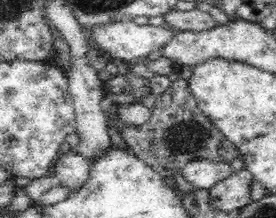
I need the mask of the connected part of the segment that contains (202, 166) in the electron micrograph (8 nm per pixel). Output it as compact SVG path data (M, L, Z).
M191 160L184 164L181 168L184 179L188 180L192 184L194 189L210 189L215 186L221 180L228 178L229 175L233 174L230 163L224 162L223 160Z

